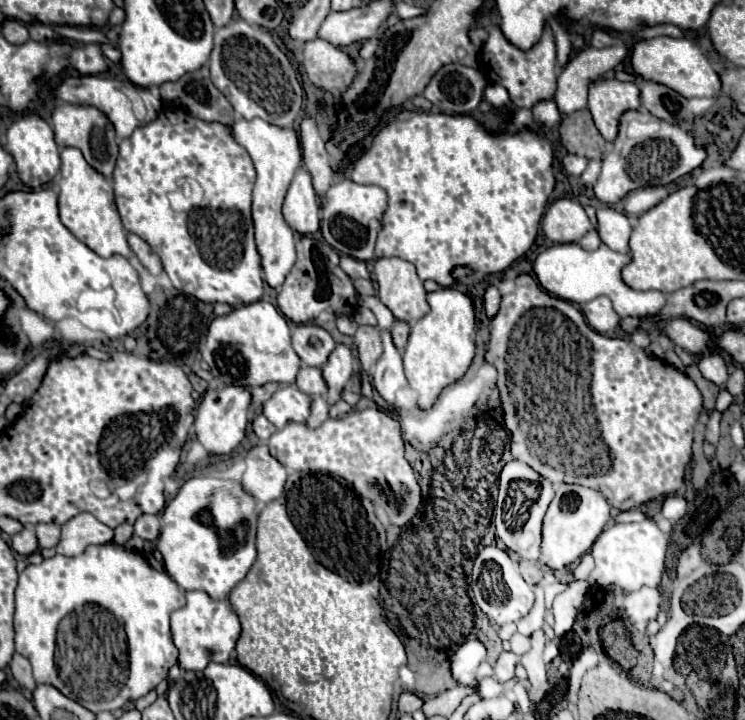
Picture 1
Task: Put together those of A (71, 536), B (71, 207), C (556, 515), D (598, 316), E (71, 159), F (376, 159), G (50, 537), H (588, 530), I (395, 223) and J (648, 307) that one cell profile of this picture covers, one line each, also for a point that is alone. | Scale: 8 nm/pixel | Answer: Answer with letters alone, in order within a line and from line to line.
A
B E
C H
D
F I
G
J

